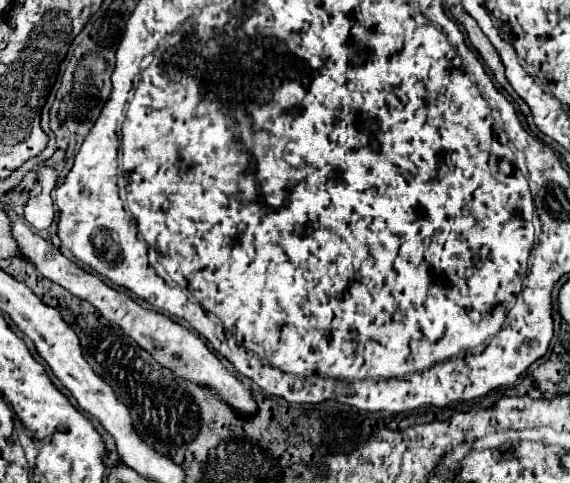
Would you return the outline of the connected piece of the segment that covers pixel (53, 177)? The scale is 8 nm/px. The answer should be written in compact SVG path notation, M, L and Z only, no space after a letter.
M41 166L39 182L41 182L43 192L51 192L55 188L55 184L57 184L57 172L51 166Z

